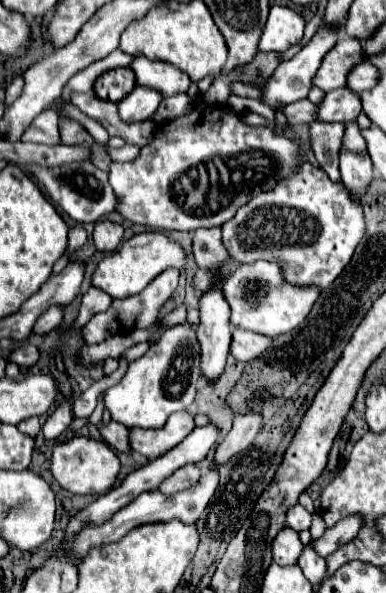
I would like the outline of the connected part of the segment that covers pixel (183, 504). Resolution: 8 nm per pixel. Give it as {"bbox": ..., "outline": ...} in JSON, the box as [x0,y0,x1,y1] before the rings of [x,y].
{"bbox":[75,469,219,559],"outline":[[[209,469],[203,473],[203,477],[199,479],[199,483],[187,491],[181,491],[177,495],[163,495],[161,491],[147,491],[147,493],[141,493],[133,503],[129,503],[127,507],[123,507],[121,511],[117,511],[113,515],[113,519],[109,519],[107,523],[103,525],[87,525],[81,535],[77,535],[77,549],[75,553],[79,555],[79,559],[83,559],[83,555],[89,551],[89,547],[93,545],[105,545],[105,543],[115,543],[119,541],[125,533],[129,533],[131,529],[135,527],[141,527],[145,523],[167,523],[171,519],[179,519],[181,523],[195,523],[199,519],[199,515],[203,513],[203,509],[207,507],[209,499],[213,497],[213,491],[217,489],[217,483],[219,483],[219,475],[217,471]]]}

